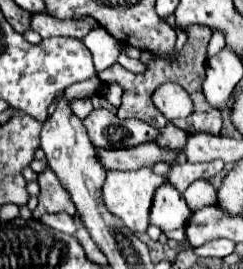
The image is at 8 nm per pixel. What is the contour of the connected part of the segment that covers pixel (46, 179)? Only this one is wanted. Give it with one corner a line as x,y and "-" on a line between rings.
49,168
43,174
39,174
37,182
41,186
41,194
39,194
39,204
33,210
35,220
39,220
43,214
57,214
57,212
67,212
71,216
77,214
69,198
69,192
61,186
57,176

